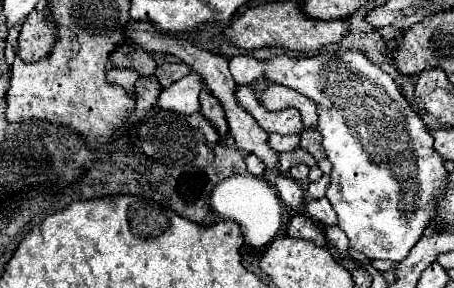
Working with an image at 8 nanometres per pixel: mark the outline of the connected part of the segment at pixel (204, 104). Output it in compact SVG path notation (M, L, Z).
M203 86L199 98L201 98L201 114L215 126L221 140L225 140L229 136L229 126L227 126L227 120L225 120L223 106L219 104L219 100L215 96L211 96L207 86Z

